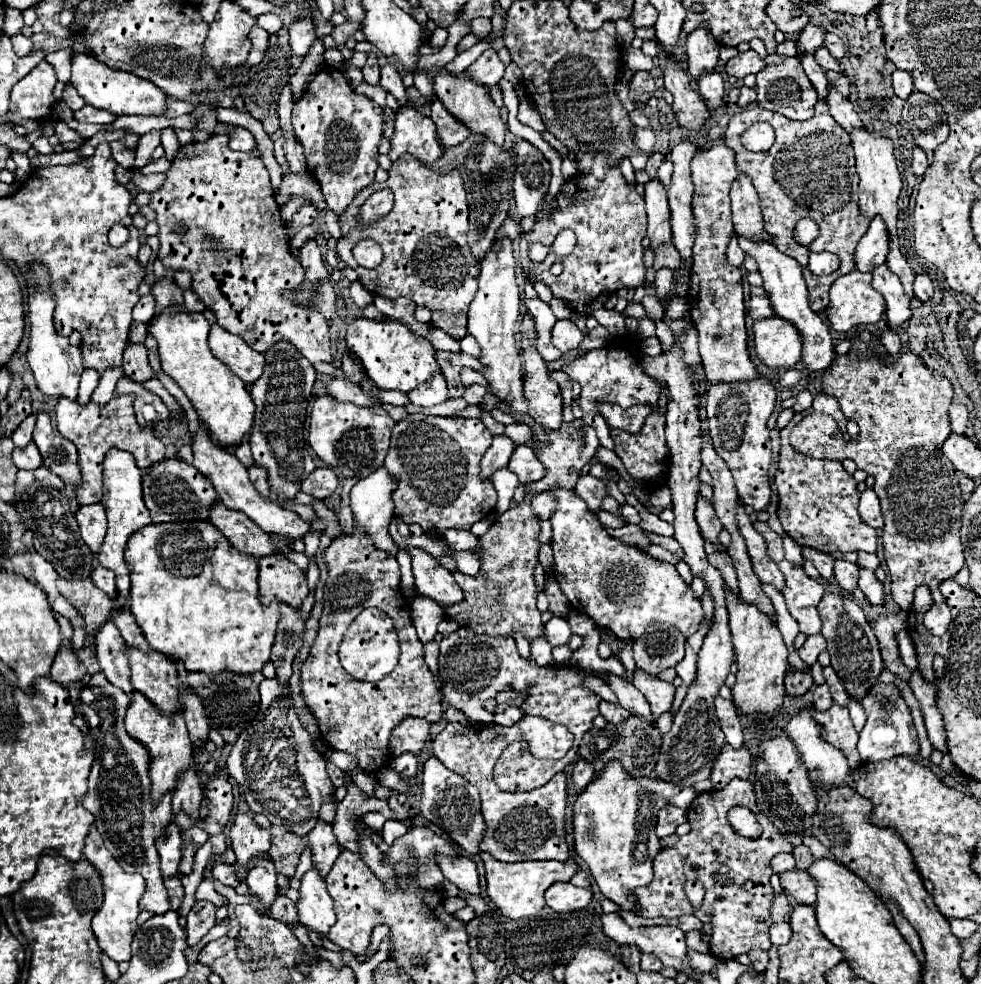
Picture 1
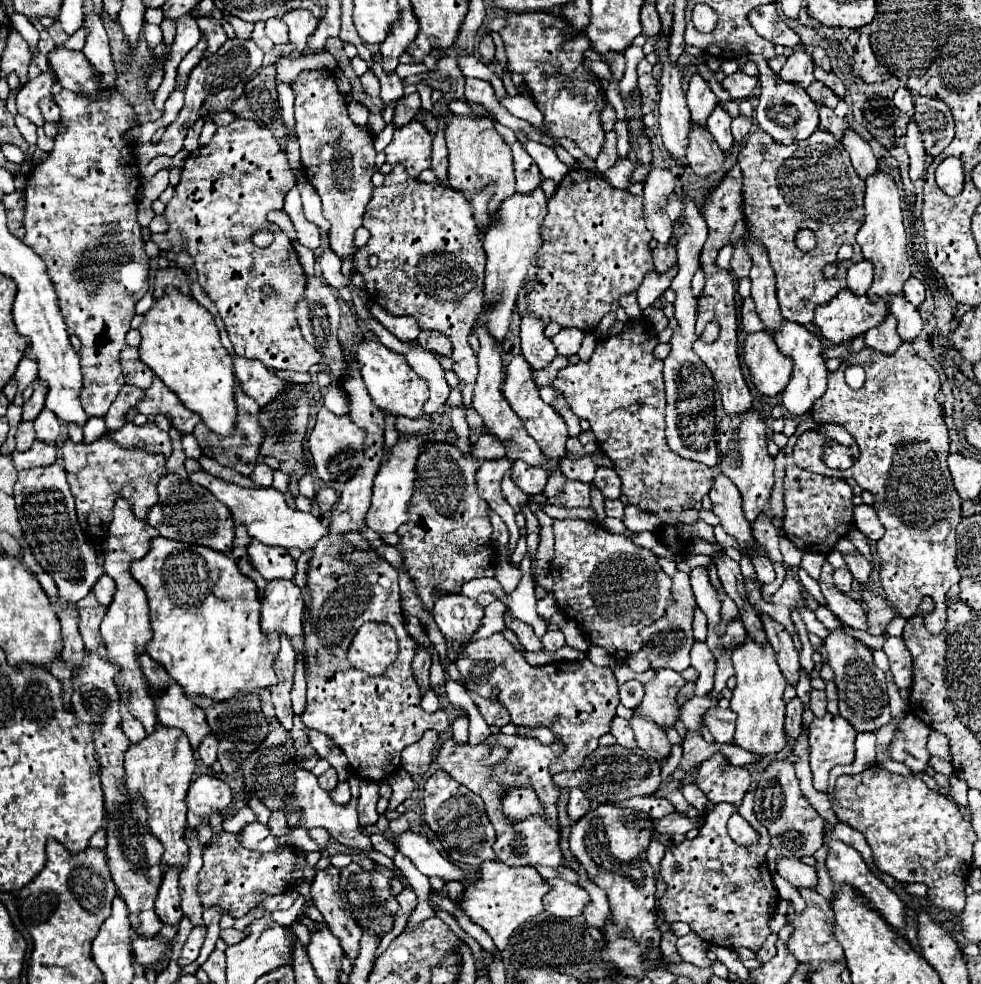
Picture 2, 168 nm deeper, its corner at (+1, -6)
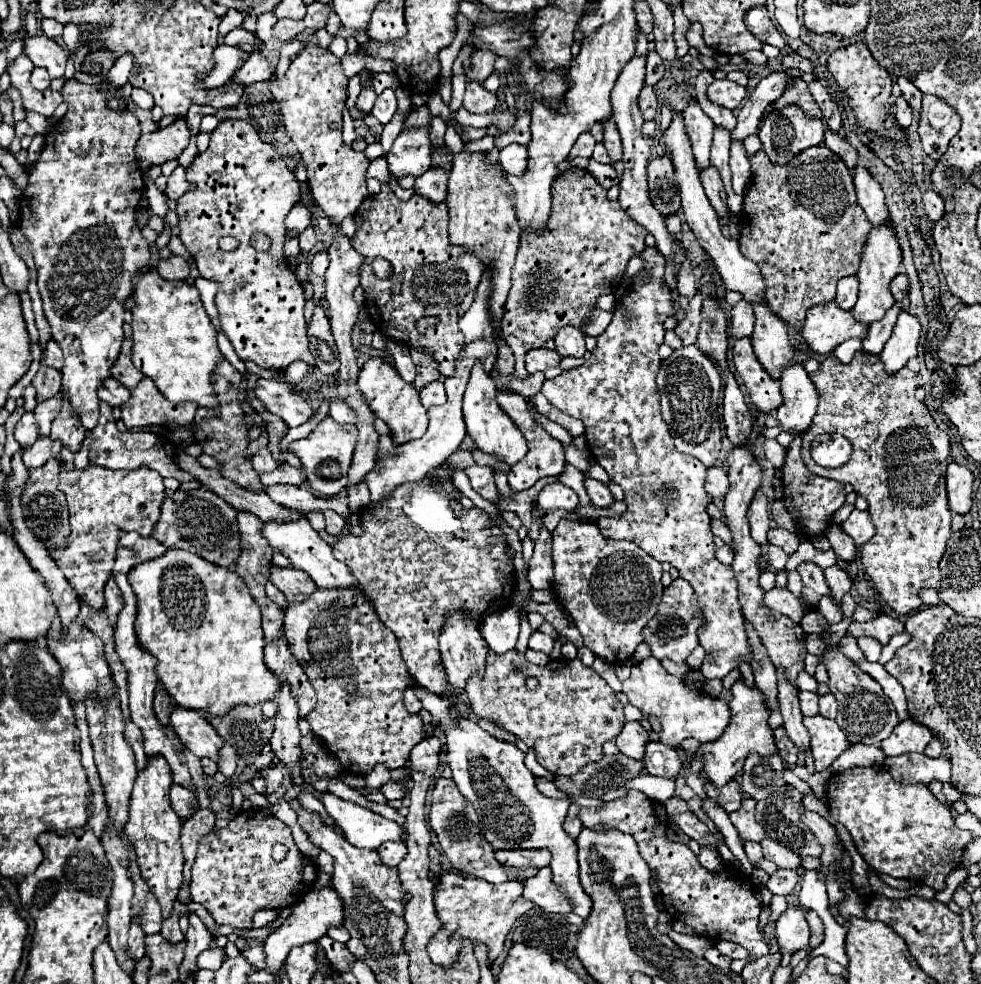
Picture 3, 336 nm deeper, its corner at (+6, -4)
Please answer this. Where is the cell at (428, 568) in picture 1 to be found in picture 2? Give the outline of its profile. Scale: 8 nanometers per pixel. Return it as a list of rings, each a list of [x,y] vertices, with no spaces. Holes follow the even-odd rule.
[[[435,594],[433,618],[445,638],[457,642],[457,650],[465,646],[465,640],[479,628],[483,608],[477,600],[465,598],[463,594]]]

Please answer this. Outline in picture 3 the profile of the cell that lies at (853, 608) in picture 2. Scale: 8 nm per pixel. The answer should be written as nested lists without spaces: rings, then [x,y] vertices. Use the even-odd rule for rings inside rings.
[[[880,614],[876,620],[872,622],[864,622],[864,624],[858,624],[854,622],[852,626],[848,626],[848,634],[854,636],[854,638],[862,638],[862,636],[872,636],[876,638],[882,646],[886,646],[890,642],[890,638],[894,634],[900,634],[904,630],[904,624],[892,616],[886,616],[886,614]]]

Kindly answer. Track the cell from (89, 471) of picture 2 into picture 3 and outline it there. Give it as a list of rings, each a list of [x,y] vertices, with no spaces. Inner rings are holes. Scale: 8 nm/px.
[[[88,466],[88,470],[72,470],[72,472],[60,472],[60,484],[58,488],[66,494],[68,500],[68,512],[70,512],[70,538],[66,540],[64,548],[58,550],[54,546],[48,546],[50,556],[56,560],[68,582],[74,586],[78,596],[92,606],[94,610],[104,608],[104,586],[112,576],[112,566],[116,558],[116,546],[120,540],[120,532],[138,532],[140,536],[148,538],[154,532],[154,526],[160,518],[160,506],[164,500],[164,486],[162,476],[156,470],[150,468],[138,468],[130,472],[114,472],[100,466]]]

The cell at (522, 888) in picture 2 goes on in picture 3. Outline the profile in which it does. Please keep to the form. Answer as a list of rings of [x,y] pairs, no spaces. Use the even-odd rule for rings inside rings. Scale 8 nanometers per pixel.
[[[454,872],[442,874],[438,884],[434,886],[434,908],[436,916],[440,918],[442,926],[428,942],[428,954],[434,964],[444,968],[456,964],[458,954],[462,950],[462,940],[482,942],[488,948],[488,966],[498,958],[504,948],[506,934],[514,926],[514,922],[526,914],[534,904],[522,896],[520,882],[504,882],[504,884],[490,884],[480,878],[466,878]]]

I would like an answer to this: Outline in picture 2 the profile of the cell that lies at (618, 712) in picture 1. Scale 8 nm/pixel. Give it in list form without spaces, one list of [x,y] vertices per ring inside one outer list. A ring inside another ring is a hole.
[[[615,716],[611,720],[611,734],[615,736],[617,744],[621,744],[625,748],[635,748],[637,746],[635,738],[633,738],[633,730],[631,730],[631,726],[629,726],[629,722],[625,718]]]

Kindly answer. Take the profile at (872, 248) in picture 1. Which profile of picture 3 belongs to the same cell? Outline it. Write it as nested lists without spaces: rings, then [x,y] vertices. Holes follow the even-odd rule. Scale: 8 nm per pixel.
[[[850,276],[850,278],[840,280],[838,294],[836,294],[836,304],[842,310],[852,310],[854,304],[856,304],[856,298],[858,298],[858,278]]]

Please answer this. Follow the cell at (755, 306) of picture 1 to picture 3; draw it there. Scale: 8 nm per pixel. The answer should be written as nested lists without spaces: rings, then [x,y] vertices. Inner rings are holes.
[[[740,300],[730,310],[730,332],[734,338],[750,338],[754,332],[754,310],[746,300]]]

